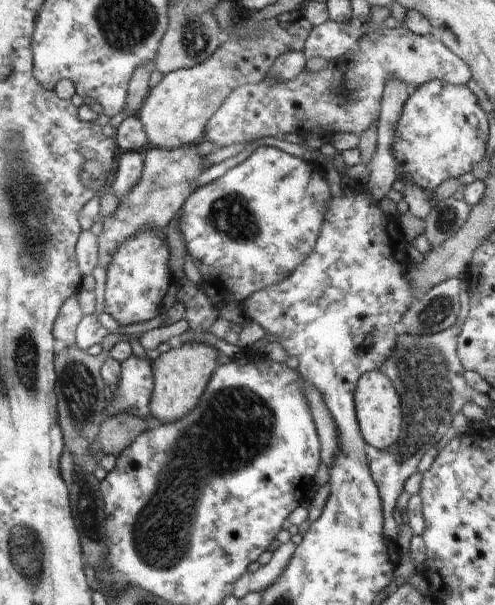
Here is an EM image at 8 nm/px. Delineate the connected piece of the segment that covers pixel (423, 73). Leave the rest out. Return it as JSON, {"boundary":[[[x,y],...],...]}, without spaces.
{"boundary":[[[404,26],[366,33],[361,37],[359,47],[337,59],[328,61],[328,66],[317,73],[302,71],[295,79],[279,83],[265,78],[258,84],[247,84],[234,89],[222,103],[222,106],[207,122],[202,140],[207,140],[225,147],[236,145],[244,140],[264,138],[264,136],[280,137],[286,133],[295,132],[308,135],[312,128],[322,126],[326,130],[337,132],[351,132],[359,136],[368,128],[369,124],[378,120],[381,98],[388,75],[396,75],[407,85],[422,86],[436,78],[442,82],[455,85],[466,85],[471,79],[470,67],[458,58],[448,47],[434,36],[416,36]]]}

